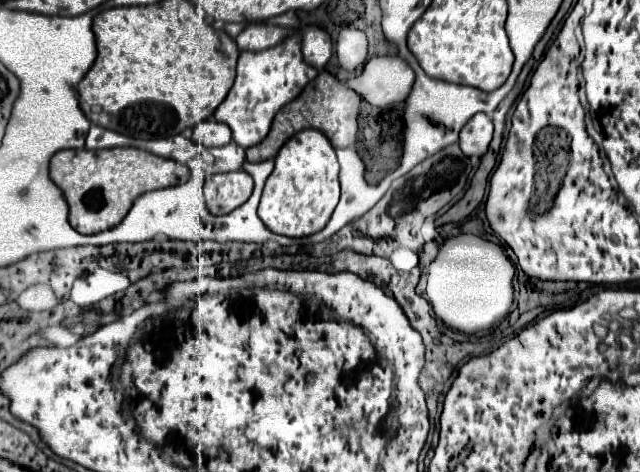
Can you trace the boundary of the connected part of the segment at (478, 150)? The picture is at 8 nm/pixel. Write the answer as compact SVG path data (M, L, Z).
M475 114L459 136L459 146L465 156L483 156L493 138L493 122L487 114Z

